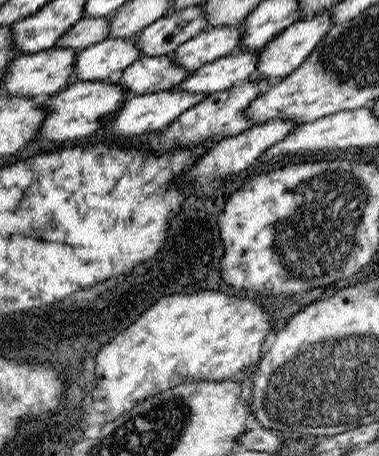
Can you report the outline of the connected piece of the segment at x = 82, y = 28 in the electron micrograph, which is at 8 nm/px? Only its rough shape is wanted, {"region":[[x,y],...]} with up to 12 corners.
{"region":[[109,16],[79,20],[55,47],[80,50],[110,34]]}

